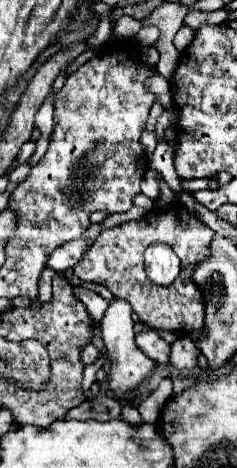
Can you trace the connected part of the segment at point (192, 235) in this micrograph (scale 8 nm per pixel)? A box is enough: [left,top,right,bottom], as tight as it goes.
[73,203,213,335]

